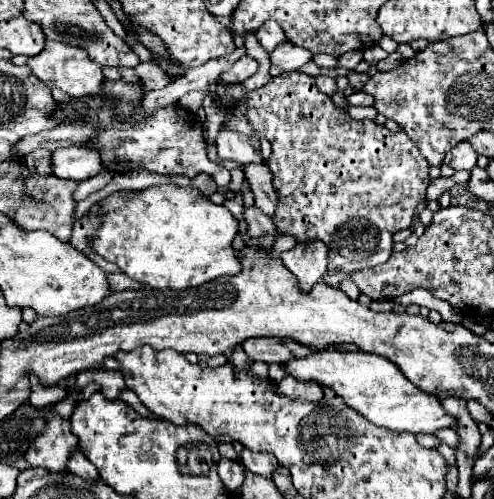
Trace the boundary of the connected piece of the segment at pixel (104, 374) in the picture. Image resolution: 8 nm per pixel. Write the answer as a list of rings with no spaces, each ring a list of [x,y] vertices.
[[[100,369],[96,373],[92,371],[82,371],[78,375],[78,385],[76,385],[76,391],[80,387],[84,387],[88,381],[96,381],[102,385],[104,389],[104,397],[106,399],[118,399],[120,395],[120,389],[124,389],[124,379],[118,371],[110,371],[110,369]]]

